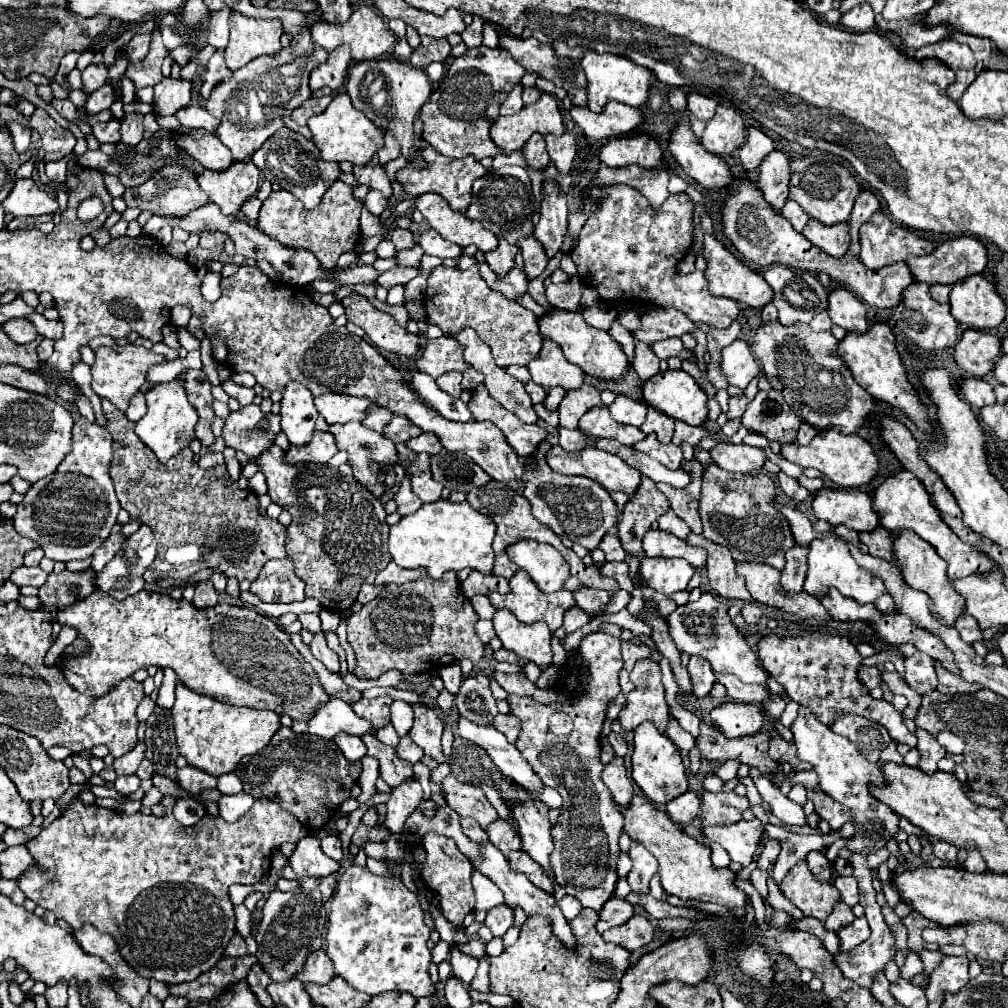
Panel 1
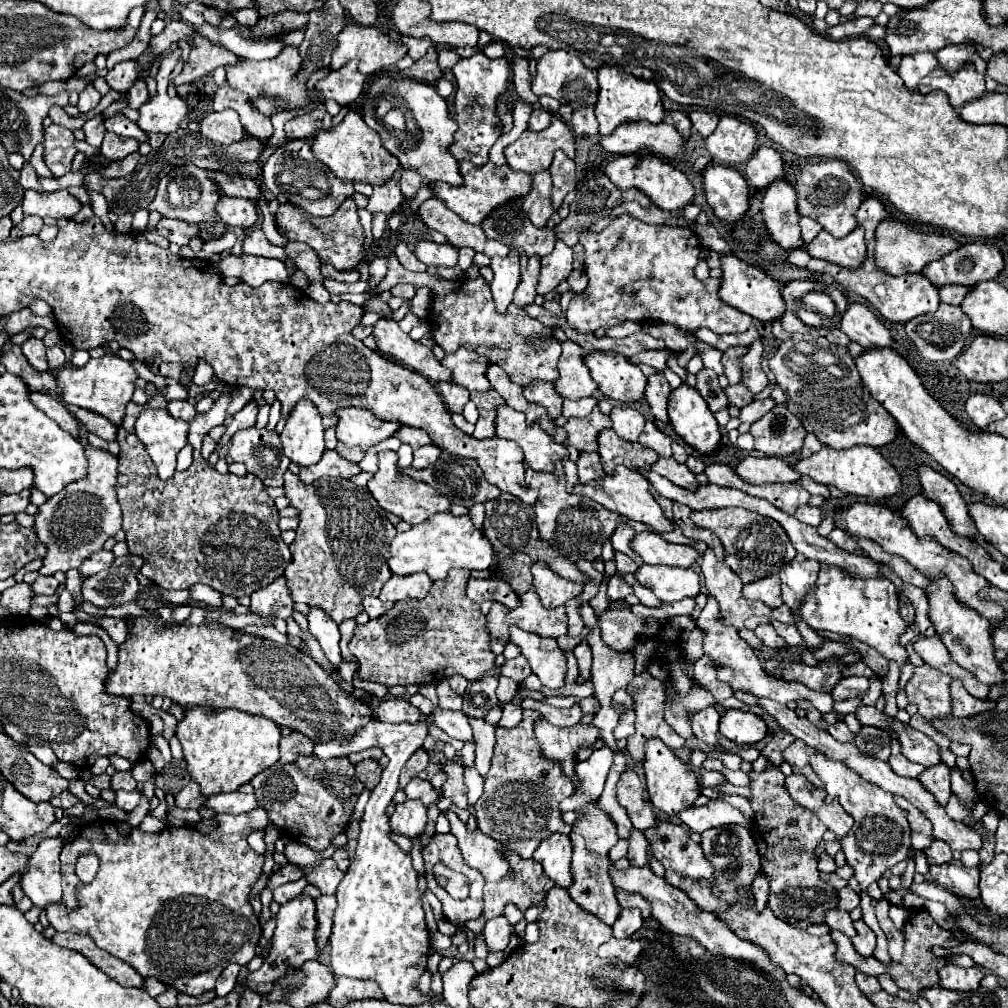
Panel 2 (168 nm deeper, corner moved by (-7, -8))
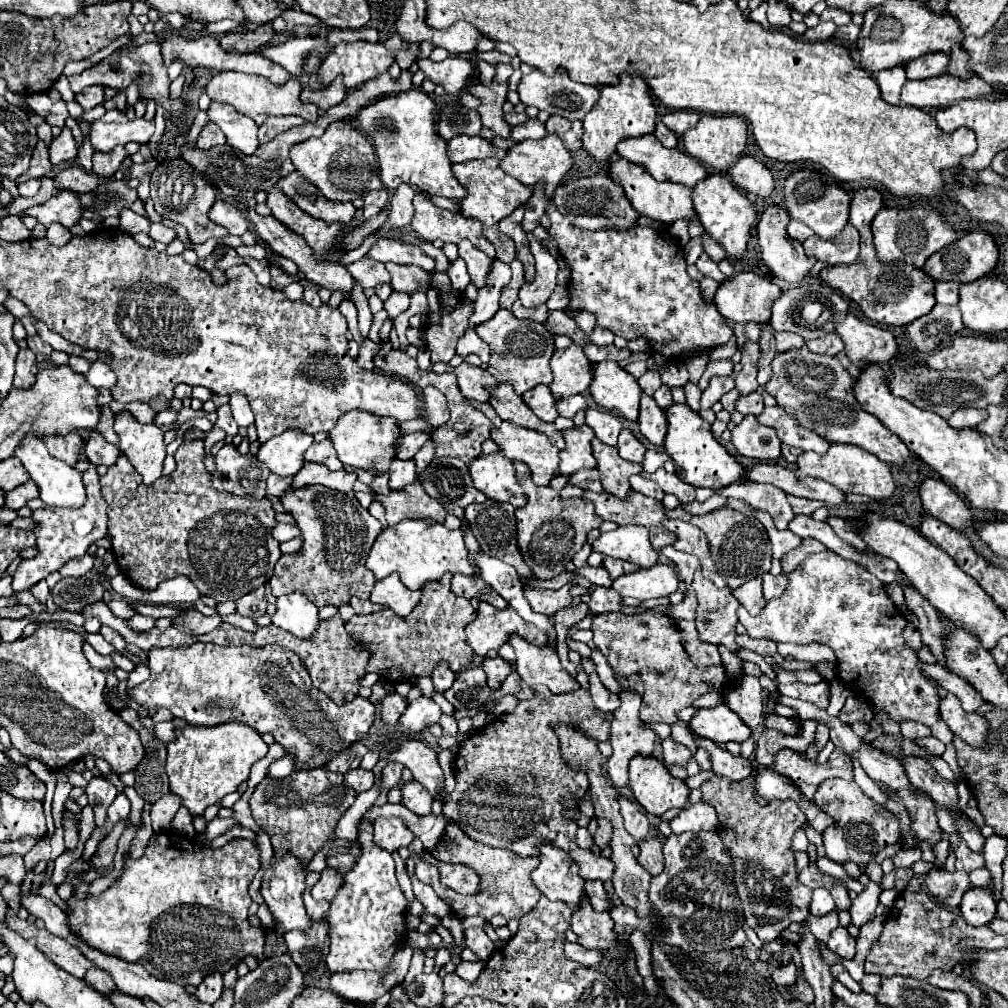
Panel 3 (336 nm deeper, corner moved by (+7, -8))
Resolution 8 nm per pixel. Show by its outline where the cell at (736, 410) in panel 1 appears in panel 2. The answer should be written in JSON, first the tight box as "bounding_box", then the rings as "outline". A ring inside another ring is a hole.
{"bounding_box":[740,398,774,424],"outline":[[[768,398],[768,400],[754,400],[752,404],[740,408],[740,422],[754,424],[756,420],[760,420],[772,408],[774,408],[774,400],[772,398]]]}

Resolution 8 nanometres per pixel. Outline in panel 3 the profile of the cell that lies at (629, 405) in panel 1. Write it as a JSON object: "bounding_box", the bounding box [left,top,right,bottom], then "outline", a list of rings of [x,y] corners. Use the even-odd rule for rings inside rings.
{"bounding_box":[586,408,622,446],"outline":[[[588,408],[586,410],[586,424],[594,430],[598,440],[602,440],[608,446],[616,446],[618,434],[622,432],[622,422],[616,416],[612,416],[606,410]]]}

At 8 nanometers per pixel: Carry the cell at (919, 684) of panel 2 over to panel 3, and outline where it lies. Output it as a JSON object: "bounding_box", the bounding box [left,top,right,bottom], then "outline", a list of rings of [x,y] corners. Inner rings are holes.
{"bounding_box":[738,550,952,744],"outline":[[[830,550],[808,554],[802,564],[788,574],[786,592],[780,598],[772,598],[758,616],[750,616],[744,608],[738,608],[738,622],[746,628],[752,638],[770,638],[774,642],[794,642],[794,644],[826,644],[836,654],[838,678],[850,686],[856,696],[862,696],[874,714],[888,714],[894,722],[914,720],[932,728],[932,734],[944,744],[952,742],[952,732],[946,728],[944,720],[938,716],[938,696],[934,686],[922,676],[918,668],[916,650],[906,646],[902,632],[906,628],[906,618],[900,614],[890,600],[884,584],[870,574],[864,566],[842,558]]]}

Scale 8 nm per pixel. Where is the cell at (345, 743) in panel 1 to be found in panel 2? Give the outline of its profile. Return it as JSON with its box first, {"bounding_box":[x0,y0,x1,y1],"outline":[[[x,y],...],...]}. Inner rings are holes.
{"bounding_box":[356,758,382,790],"outline":[[[372,758],[362,760],[362,762],[356,764],[356,776],[358,776],[358,780],[360,780],[368,790],[372,790],[372,788],[378,786],[380,774],[382,774],[382,768],[380,768],[380,764],[378,764],[376,760],[372,760]]]}

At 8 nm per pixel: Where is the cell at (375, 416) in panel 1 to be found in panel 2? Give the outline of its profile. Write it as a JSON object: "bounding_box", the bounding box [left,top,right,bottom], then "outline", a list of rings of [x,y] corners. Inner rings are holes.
{"bounding_box":[336,444,366,462],"outline":[[[338,444],[338,446],[336,446],[336,452],[338,452],[342,458],[350,460],[350,462],[360,462],[360,460],[364,458],[364,454],[366,454],[362,448],[348,448],[346,444]]]}

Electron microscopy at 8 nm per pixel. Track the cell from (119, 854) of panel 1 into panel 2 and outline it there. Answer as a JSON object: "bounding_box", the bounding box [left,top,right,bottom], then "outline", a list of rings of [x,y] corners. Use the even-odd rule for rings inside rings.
{"bounding_box":[46,806,270,996],"outline":[[[260,806],[238,816],[216,814],[214,820],[218,826],[210,834],[186,826],[166,826],[156,834],[132,828],[128,834],[122,834],[116,824],[108,820],[96,820],[96,824],[84,826],[74,838],[64,842],[60,852],[66,888],[60,904],[50,904],[46,908],[48,922],[58,932],[90,934],[102,950],[128,962],[142,978],[156,978],[188,996],[202,996],[214,990],[220,972],[232,960],[248,964],[254,958],[254,946],[262,928],[252,912],[248,896],[262,876],[264,856],[256,854],[246,838],[252,830],[264,830],[270,824],[268,812]],[[86,852],[94,852],[100,858],[100,870],[90,884],[80,882],[74,874],[76,860]]]}

